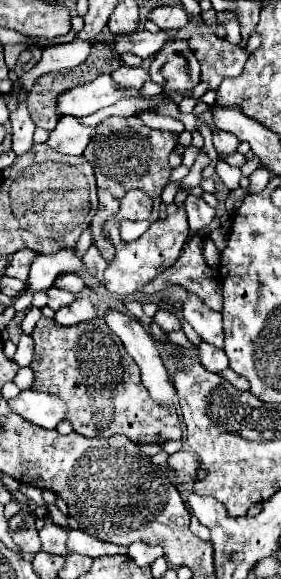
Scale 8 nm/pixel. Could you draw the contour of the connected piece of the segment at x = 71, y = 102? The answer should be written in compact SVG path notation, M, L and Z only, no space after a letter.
M100 75L98 79L78 85L58 97L56 113L70 115L70 117L84 117L92 115L102 107L114 105L122 97L140 97L138 89L116 89L110 75Z

